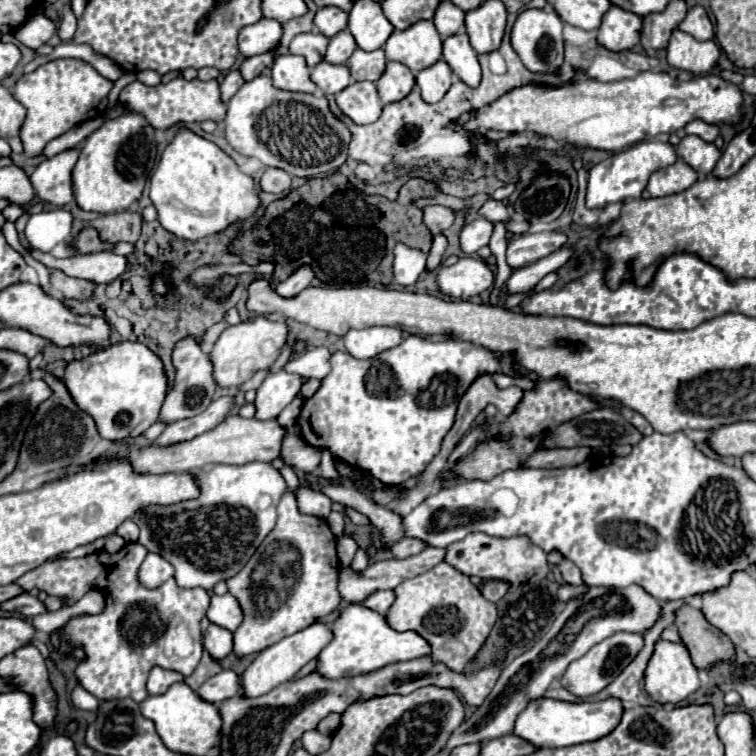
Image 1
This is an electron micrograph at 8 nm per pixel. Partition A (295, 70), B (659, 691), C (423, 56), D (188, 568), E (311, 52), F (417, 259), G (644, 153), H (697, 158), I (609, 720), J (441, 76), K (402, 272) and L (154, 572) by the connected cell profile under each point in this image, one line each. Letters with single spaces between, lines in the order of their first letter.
A
B
C
D
E
F K
G
H
I
J
L

